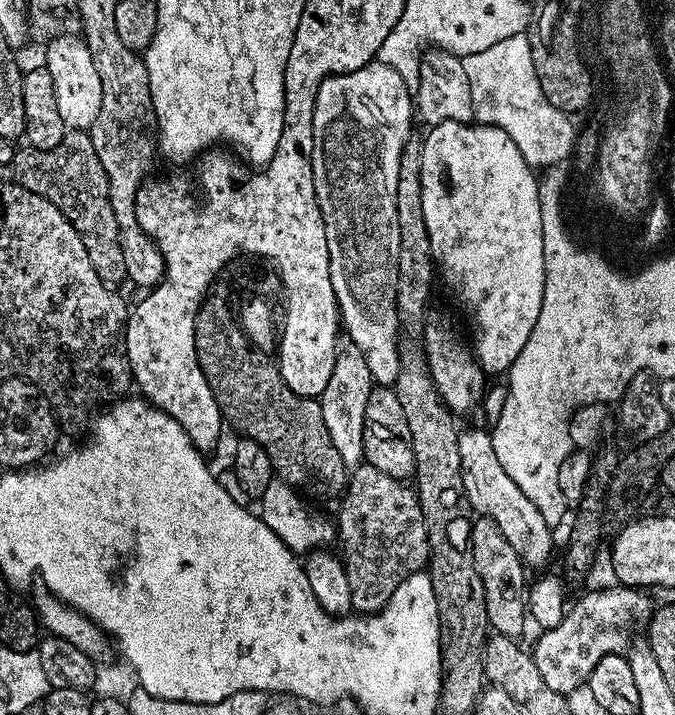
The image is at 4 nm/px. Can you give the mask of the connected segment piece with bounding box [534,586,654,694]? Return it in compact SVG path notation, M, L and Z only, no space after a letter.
M615 586L601 592L588 592L576 605L565 611L564 617L554 629L539 633L540 641L534 647L536 665L550 690L573 694L585 687L588 675L602 662L604 656L623 653L629 647L628 631L632 620L647 621L654 611L654 604L647 600L643 591Z

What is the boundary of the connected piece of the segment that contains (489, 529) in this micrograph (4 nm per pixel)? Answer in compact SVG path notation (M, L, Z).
M480 518L472 525L472 549L474 570L482 578L482 590L486 590L486 618L489 629L502 636L520 638L526 622L526 565L514 554L514 546L502 538L502 530L492 520Z

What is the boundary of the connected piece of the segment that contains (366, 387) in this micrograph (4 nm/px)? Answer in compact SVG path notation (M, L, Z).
M354 346L347 347L341 347L337 351L334 370L330 370L330 382L326 382L326 390L322 390L318 399L322 406L322 418L326 421L326 430L330 430L330 438L333 439L338 454L342 454L344 465L353 470L359 468L364 460L366 402L370 399L374 381L362 350Z

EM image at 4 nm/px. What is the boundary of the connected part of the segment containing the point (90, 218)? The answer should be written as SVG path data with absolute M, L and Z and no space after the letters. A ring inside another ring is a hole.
M69 129L64 140L52 151L17 149L10 165L13 181L53 202L74 226L83 240L95 272L106 282L125 281L128 277L126 260L120 243L120 232L114 208L109 200L109 179L98 159L91 133L83 129Z

